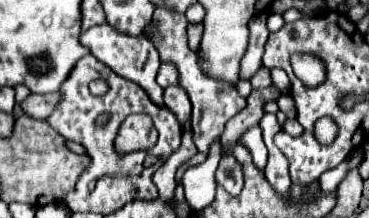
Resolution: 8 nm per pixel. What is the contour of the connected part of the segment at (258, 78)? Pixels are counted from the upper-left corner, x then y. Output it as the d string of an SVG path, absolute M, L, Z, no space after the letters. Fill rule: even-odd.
M266 67L258 69L258 73L254 73L250 83L252 83L254 89L264 89L264 87L272 85L272 81L270 81L270 69L266 69Z

